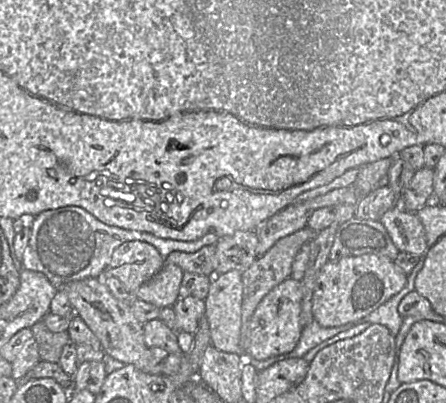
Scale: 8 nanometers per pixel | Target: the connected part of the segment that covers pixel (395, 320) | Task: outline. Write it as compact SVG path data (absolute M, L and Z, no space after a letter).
M420 261L408 275L406 286L404 286L399 293L366 316L362 321L369 322L371 325L384 325L390 330L391 334L395 336L399 332L403 322L403 317L398 312L399 302L406 294L414 291L415 278L421 268L422 261Z

